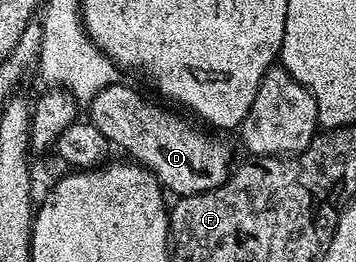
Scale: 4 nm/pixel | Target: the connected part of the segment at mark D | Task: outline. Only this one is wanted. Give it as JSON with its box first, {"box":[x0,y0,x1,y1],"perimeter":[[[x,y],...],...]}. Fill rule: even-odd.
{"box":[88,82,231,197],"perimeter":[[[118,82],[101,90],[99,94],[89,101],[88,121],[93,124],[103,136],[114,147],[123,148],[136,163],[148,169],[162,187],[168,193],[175,193],[176,197],[190,196],[193,193],[203,193],[215,186],[221,185],[226,180],[231,160],[231,150],[228,144],[215,137],[209,136],[191,126],[188,122],[179,118],[177,115],[159,108],[155,104],[146,102],[146,100],[133,88]]]}

